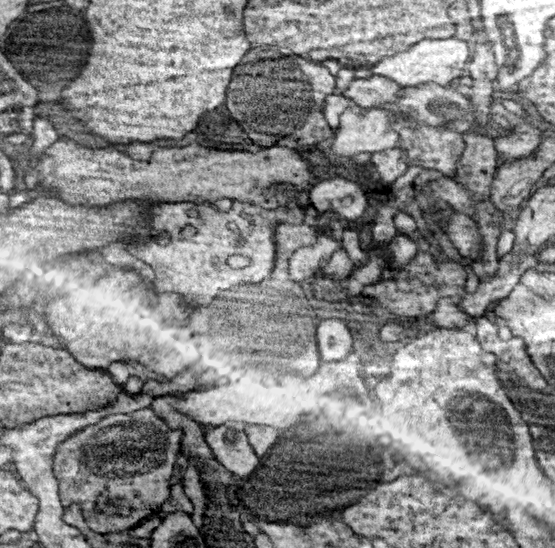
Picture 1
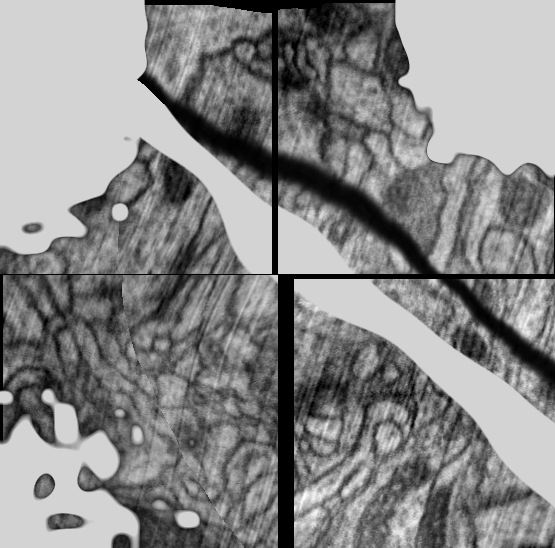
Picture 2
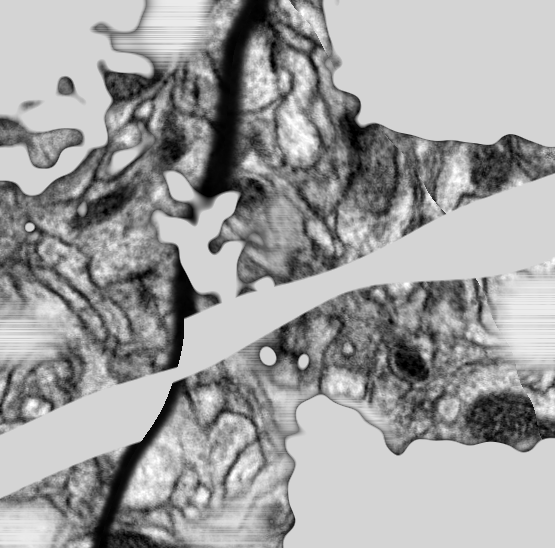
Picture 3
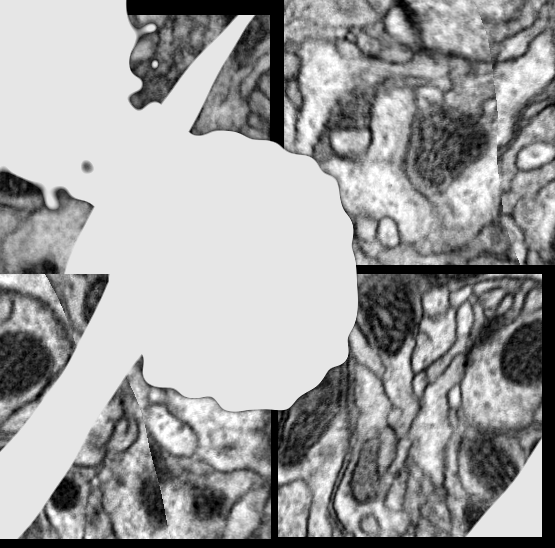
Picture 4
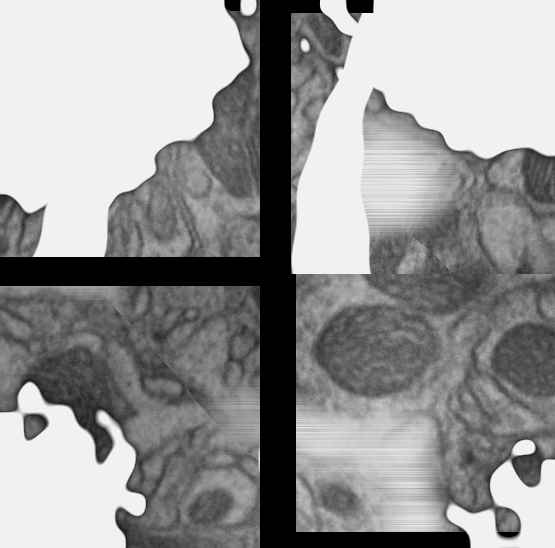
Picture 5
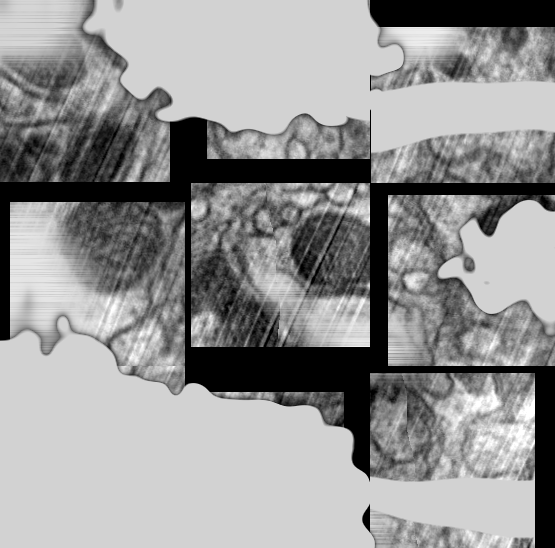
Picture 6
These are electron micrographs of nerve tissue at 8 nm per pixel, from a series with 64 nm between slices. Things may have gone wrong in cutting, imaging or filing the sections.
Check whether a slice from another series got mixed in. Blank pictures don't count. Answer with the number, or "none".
1

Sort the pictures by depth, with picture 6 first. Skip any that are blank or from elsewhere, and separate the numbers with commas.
6, 5, 4, 3, 2

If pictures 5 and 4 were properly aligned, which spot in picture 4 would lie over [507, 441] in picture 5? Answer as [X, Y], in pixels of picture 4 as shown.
[84, 473]

